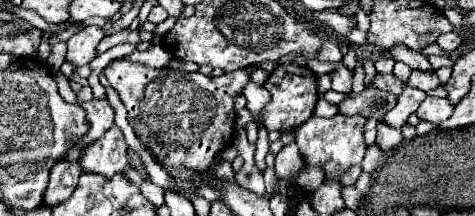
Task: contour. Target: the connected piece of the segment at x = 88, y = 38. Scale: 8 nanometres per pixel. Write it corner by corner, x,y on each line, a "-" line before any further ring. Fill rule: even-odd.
85,27
83,31
75,33
67,45
67,61
75,67
89,65
97,57
97,45
103,39
103,29
101,27

